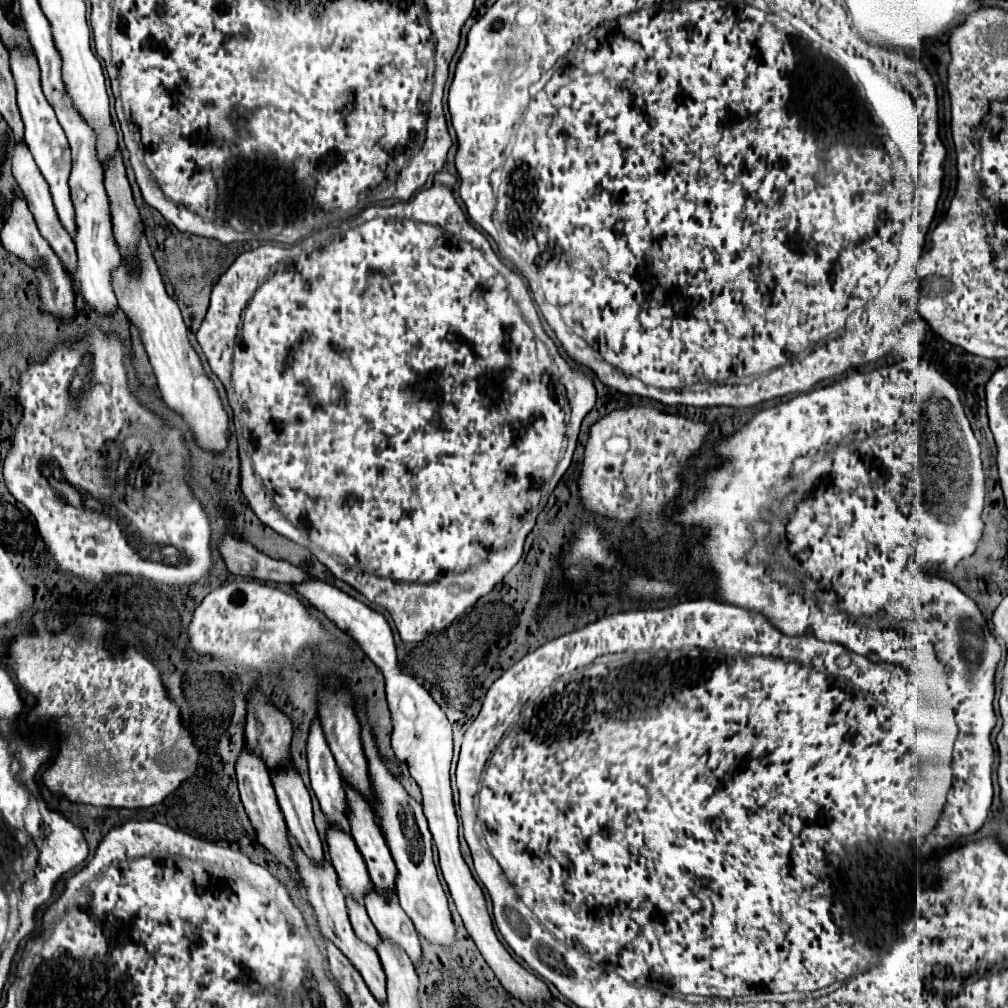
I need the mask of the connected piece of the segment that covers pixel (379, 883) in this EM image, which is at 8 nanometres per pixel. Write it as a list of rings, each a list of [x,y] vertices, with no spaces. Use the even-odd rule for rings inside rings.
[[[346,787],[346,795],[348,795],[348,807],[350,807],[352,837],[368,865],[374,889],[380,895],[388,897],[396,893],[396,865],[392,861],[386,839],[382,837],[378,825],[374,823],[374,817],[372,817],[374,813],[368,807],[366,799],[348,787]]]

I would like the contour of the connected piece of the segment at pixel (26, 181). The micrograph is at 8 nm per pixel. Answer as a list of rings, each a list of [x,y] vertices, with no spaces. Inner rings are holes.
[[[24,141],[16,143],[14,145],[14,155],[12,155],[12,175],[20,187],[20,191],[24,193],[24,199],[28,203],[28,209],[30,213],[34,215],[36,219],[36,225],[42,233],[42,237],[50,243],[50,247],[56,251],[56,255],[62,259],[62,263],[66,265],[68,273],[74,271],[76,267],[76,249],[74,249],[74,241],[70,237],[70,233],[64,229],[58,213],[56,213],[56,207],[52,205],[52,195],[50,195],[50,189],[48,189],[48,183],[44,181],[40,169],[36,169],[36,161],[32,161],[32,153],[28,153],[28,145]]]

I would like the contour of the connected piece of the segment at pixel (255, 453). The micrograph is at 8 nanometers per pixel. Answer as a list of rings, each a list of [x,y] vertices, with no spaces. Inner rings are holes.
[[[434,185],[430,189],[424,189],[420,191],[418,195],[414,195],[410,201],[399,201],[395,204],[384,207],[384,206],[371,206],[366,208],[366,211],[358,217],[352,217],[344,221],[340,227],[326,227],[326,229],[320,229],[316,231],[314,235],[302,239],[300,243],[296,243],[294,247],[290,249],[284,249],[284,247],[276,247],[276,245],[262,245],[258,249],[252,249],[252,251],[246,251],[242,253],[240,257],[236,257],[236,261],[228,267],[228,271],[218,279],[218,283],[214,285],[212,289],[212,297],[210,297],[210,307],[208,307],[208,313],[202,321],[202,327],[198,329],[196,333],[198,337],[198,343],[212,367],[212,373],[222,381],[222,385],[226,387],[228,391],[228,401],[230,405],[238,405],[238,411],[236,411],[236,419],[238,419],[238,427],[236,427],[236,435],[240,439],[240,459],[242,459],[242,447],[244,447],[244,461],[240,463],[240,489],[242,489],[242,495],[246,497],[250,509],[256,513],[256,517],[272,527],[276,533],[288,537],[290,541],[306,547],[316,559],[320,559],[330,571],[332,575],[336,575],[338,579],[346,581],[348,585],[352,585],[356,591],[360,591],[368,601],[384,607],[392,621],[396,623],[396,629],[400,633],[400,639],[404,643],[410,643],[410,641],[422,641],[426,635],[434,633],[434,631],[442,631],[444,627],[448,627],[458,615],[462,615],[470,605],[474,605],[480,597],[484,597],[486,593],[490,593],[496,583],[500,583],[504,579],[504,575],[520,561],[520,555],[522,555],[522,547],[524,547],[524,539],[526,535],[532,531],[534,523],[536,523],[536,517],[538,513],[542,511],[542,507],[546,505],[550,493],[554,491],[554,487],[557,486],[562,476],[566,472],[566,469],[570,467],[574,451],[576,449],[578,436],[580,432],[580,423],[582,419],[588,415],[588,411],[594,407],[596,403],[596,389],[594,389],[594,383],[592,379],[582,371],[582,369],[574,369],[570,367],[562,357],[555,342],[546,335],[544,327],[542,327],[542,321],[538,317],[538,311],[536,311],[536,305],[534,301],[530,299],[528,295],[528,287],[526,283],[522,281],[522,277],[514,271],[510,271],[500,259],[498,255],[492,251],[488,239],[476,231],[466,215],[462,213],[460,205],[456,203],[456,199],[452,197],[452,191],[448,187],[442,187],[442,185]],[[246,309],[246,315],[244,315],[244,321],[240,325],[240,313]],[[490,553],[496,553],[496,559],[490,561]]]

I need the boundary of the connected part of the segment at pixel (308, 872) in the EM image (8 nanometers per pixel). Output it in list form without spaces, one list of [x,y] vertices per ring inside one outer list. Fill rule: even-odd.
[[[290,837],[290,841],[292,841],[292,849],[294,849],[294,855],[296,855],[296,863],[298,863],[298,875],[304,883],[306,893],[308,893],[308,901],[312,903],[312,907],[316,911],[316,917],[318,917],[318,923],[320,923],[320,929],[322,929],[324,937],[328,937],[352,961],[352,965],[360,971],[360,975],[364,977],[364,981],[366,981],[368,989],[372,991],[372,995],[376,997],[376,1001],[380,1001],[384,1005],[386,1003],[386,973],[384,973],[384,967],[380,963],[378,953],[372,951],[372,947],[368,947],[366,943],[362,943],[354,935],[352,925],[348,921],[348,909],[346,909],[344,893],[338,887],[336,871],[332,869],[332,865],[328,861],[324,861],[324,865],[314,865],[312,861],[308,861],[304,857],[304,853],[298,849],[298,845],[294,843],[292,837]]]

